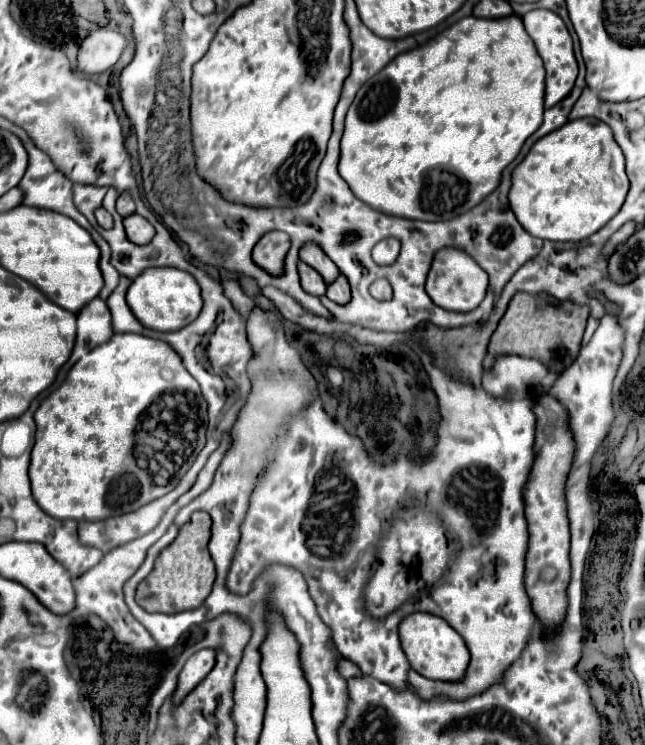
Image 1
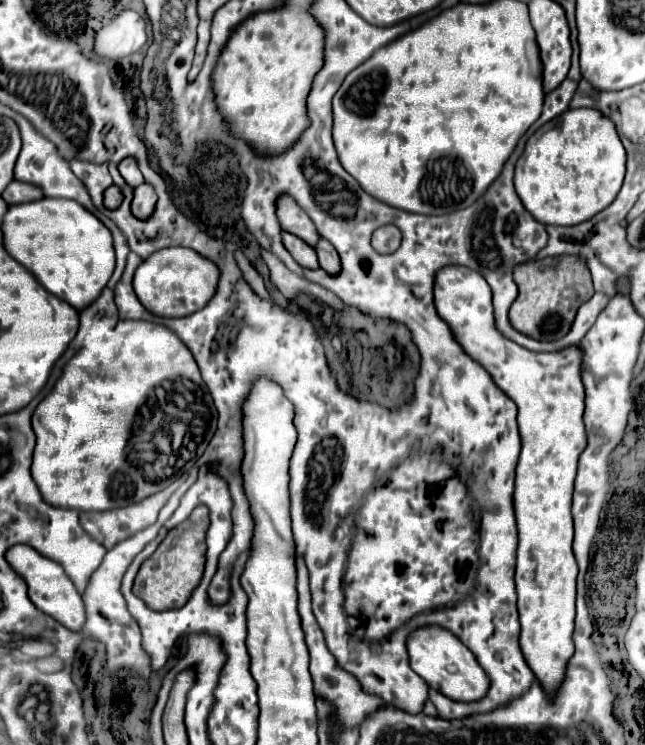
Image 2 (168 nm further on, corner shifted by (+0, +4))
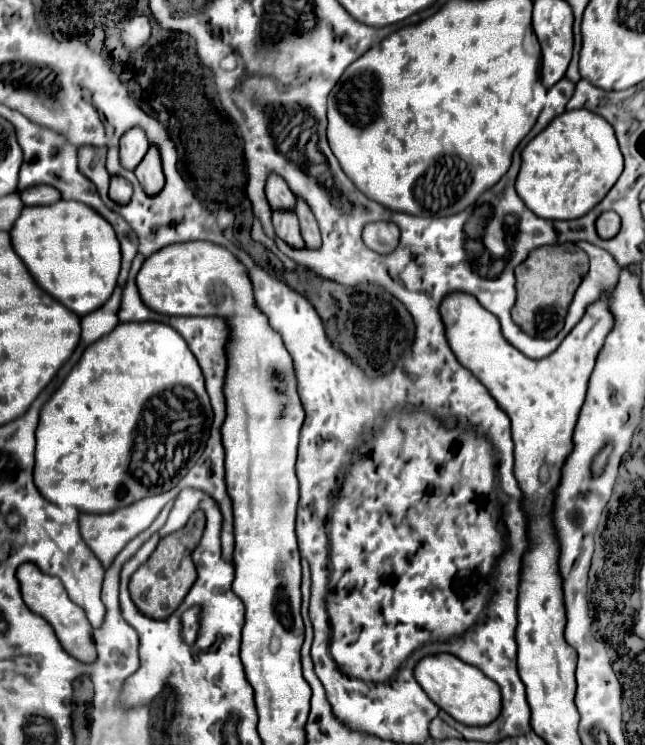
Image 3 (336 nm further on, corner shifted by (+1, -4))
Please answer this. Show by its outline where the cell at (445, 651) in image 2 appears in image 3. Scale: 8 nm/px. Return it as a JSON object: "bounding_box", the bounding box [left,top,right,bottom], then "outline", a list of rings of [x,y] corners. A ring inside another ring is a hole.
{"bounding_box":[415,652,501,726],"outline":[[[441,652],[441,654],[431,654],[419,660],[415,668],[415,680],[421,684],[425,694],[447,714],[451,714],[457,722],[469,724],[469,726],[483,726],[489,724],[497,718],[501,710],[501,692],[499,686],[489,680],[485,674],[479,672],[479,668],[473,668],[457,656]]]}

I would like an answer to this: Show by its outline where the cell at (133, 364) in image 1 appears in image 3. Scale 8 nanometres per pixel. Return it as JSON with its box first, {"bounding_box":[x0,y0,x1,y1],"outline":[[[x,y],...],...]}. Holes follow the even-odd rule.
{"bounding_box":[35,322,213,514],"outline":[[[161,322],[117,324],[111,334],[83,352],[61,388],[45,402],[37,426],[35,486],[43,498],[65,510],[105,514],[125,508],[145,496],[155,496],[177,486],[205,450],[211,424],[213,412],[203,374],[185,340]],[[151,452],[157,452],[155,468],[147,468],[145,462]]]}

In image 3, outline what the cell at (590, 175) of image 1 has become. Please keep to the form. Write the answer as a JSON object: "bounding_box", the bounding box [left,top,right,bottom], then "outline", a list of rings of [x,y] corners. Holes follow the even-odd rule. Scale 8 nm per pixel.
{"bounding_box":[515,110,624,220],"outline":[[[571,110],[557,116],[527,144],[521,158],[523,164],[515,190],[533,214],[547,220],[575,220],[585,216],[605,198],[624,169],[613,126],[589,110]]]}

